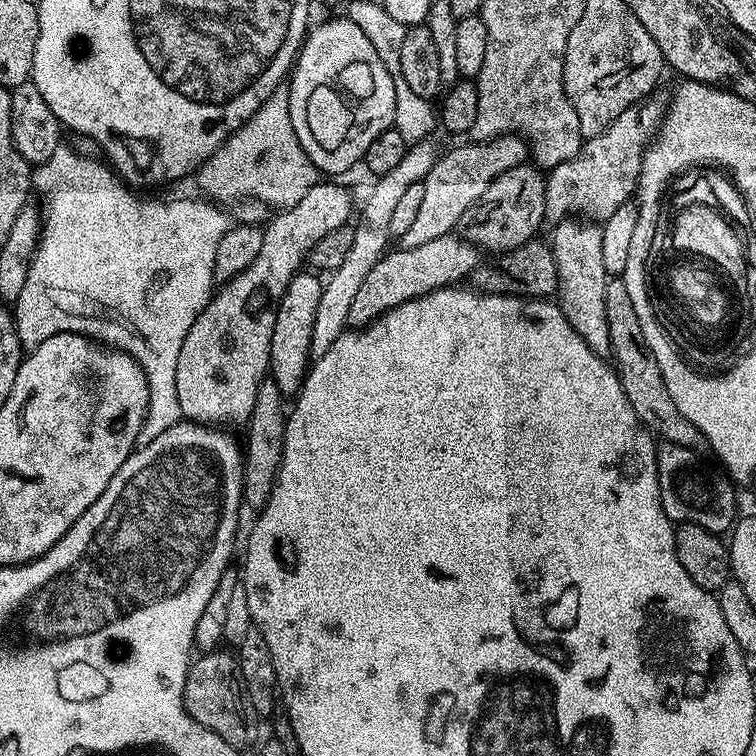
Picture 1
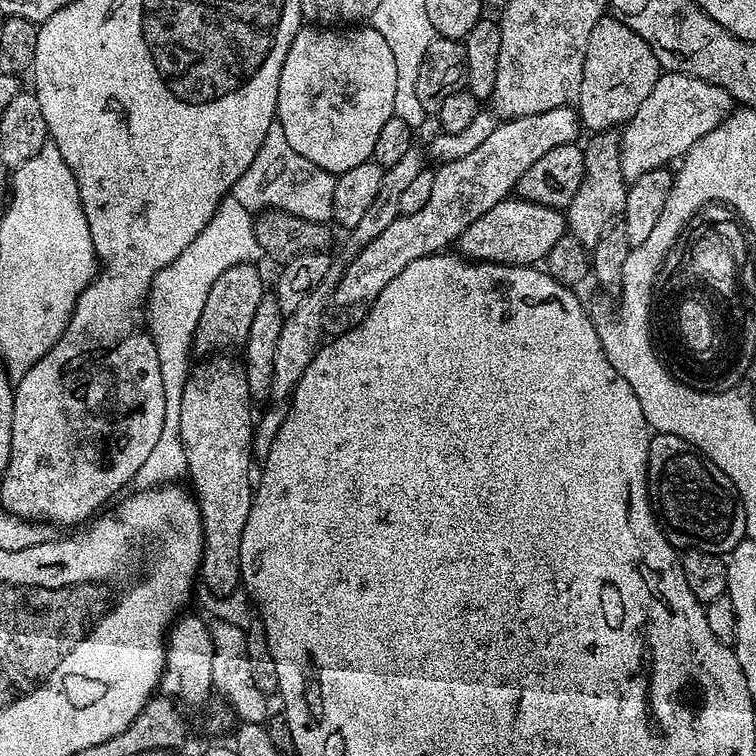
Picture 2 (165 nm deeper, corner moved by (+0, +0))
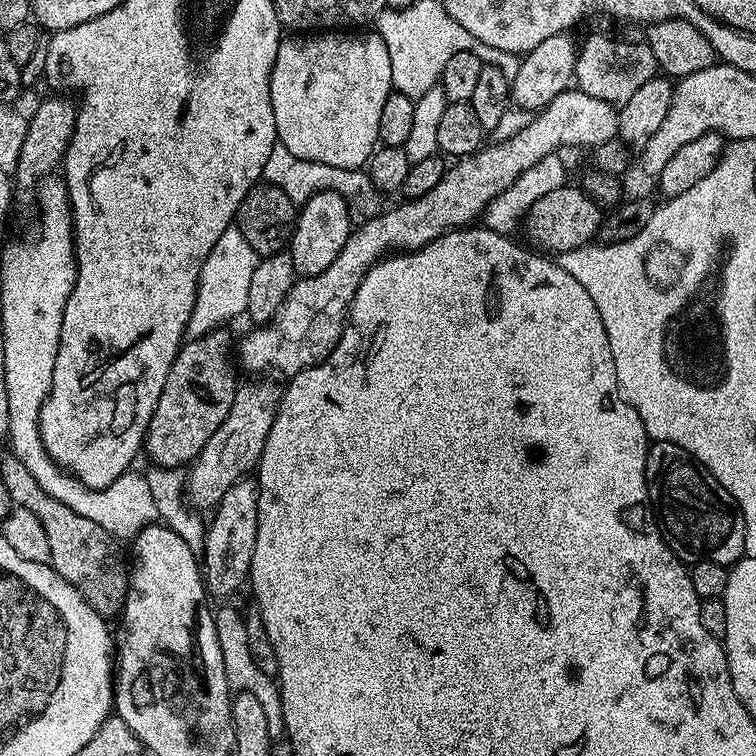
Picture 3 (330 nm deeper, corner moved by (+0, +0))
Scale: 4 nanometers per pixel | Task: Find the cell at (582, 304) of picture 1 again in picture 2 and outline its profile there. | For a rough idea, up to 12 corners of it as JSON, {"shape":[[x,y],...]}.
{"shape":[[615,131],[583,145],[585,176],[566,209],[587,250],[626,206]]}

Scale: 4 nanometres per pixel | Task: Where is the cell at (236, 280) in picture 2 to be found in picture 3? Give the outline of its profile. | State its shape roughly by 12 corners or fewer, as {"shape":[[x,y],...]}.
{"shape":[[234,336],[185,339],[144,436],[155,467],[191,465],[238,387]]}

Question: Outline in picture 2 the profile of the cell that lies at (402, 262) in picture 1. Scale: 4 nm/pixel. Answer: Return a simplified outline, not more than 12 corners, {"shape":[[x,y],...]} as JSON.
{"shape":[[509,198],[470,222],[459,255],[536,266],[567,233],[561,209]]}

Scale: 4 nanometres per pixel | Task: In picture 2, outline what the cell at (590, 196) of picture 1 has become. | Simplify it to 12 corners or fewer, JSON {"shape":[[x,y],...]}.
{"shape":[[664,72],[623,125],[625,181],[684,157],[733,111],[702,78]]}

